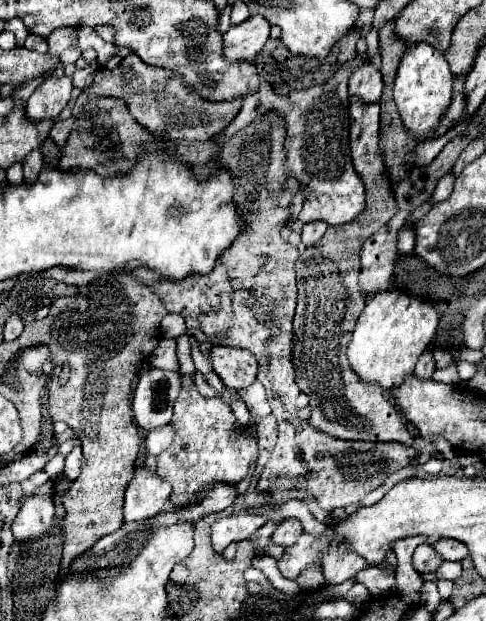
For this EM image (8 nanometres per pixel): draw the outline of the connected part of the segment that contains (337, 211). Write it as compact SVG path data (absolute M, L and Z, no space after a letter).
M356 56L354 60L342 64L326 84L312 86L292 96L274 96L274 90L268 82L260 82L258 90L244 98L242 110L224 130L224 136L236 134L240 128L250 124L260 112L276 108L286 116L288 138L286 138L286 166L288 174L296 176L300 184L308 188L308 200L298 214L302 224L308 222L326 222L330 226L348 224L358 218L366 208L364 184L358 172L352 166L350 146L348 146L348 76L366 56Z

